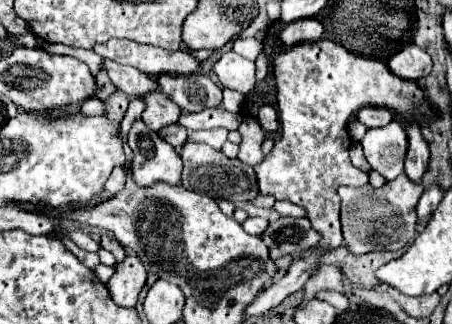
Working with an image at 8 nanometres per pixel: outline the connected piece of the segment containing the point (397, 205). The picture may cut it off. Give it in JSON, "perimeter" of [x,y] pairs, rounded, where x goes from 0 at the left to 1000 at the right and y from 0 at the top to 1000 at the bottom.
{"perimeter":[[[885,537],[876,556],[854,562],[841,580],[819,568],[748,586],[757,611],[757,728],[761,753],[779,784],[814,784],[836,772],[858,772],[867,747],[881,741],[881,772],[894,765],[920,722],[920,623],[938,580],[912,562],[898,537]]]}

